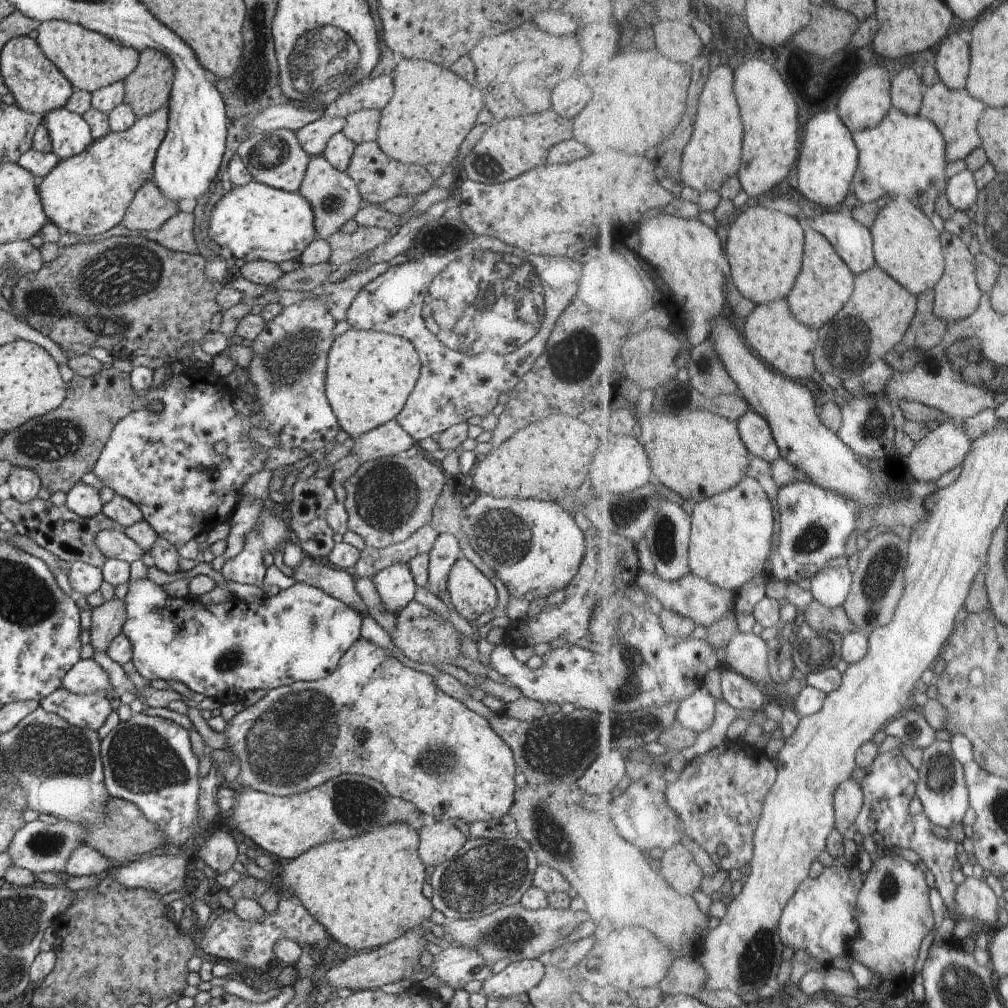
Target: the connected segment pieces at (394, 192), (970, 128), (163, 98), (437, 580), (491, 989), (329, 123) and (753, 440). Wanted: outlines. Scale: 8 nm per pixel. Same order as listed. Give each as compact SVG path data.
M363 142L356 145L346 173L358 186L361 198L376 205L400 195L416 197L425 193L435 181L425 165L398 162L386 156L376 142Z
M944 82L928 88L925 98L924 110L921 114L934 120L948 138L948 160L967 159L973 152L985 146L985 140L980 132L980 123L989 104L975 97L968 88L953 89Z
M154 49L139 52L138 66L123 80L125 95L123 102L130 105L137 118L156 112L167 105L174 82L175 68L169 56Z
M452 534L436 537L436 542L429 552L428 588L434 594L440 594L446 588L448 572L458 559L458 542Z
M539 959L514 961L500 973L485 980L482 992L488 998L499 1000L510 995L528 993L544 978L544 966Z
M322 116L311 123L305 123L304 128L296 131L296 138L311 157L322 156L330 137L341 133L344 126L344 117Z
M754 409L750 410L740 418L739 425L742 436L754 456L767 459L772 464L783 457L773 426L762 413Z

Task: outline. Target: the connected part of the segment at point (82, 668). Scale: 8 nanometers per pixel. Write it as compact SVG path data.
M80 659L64 676L62 687L78 695L101 694L106 696L112 688L106 670L94 659Z

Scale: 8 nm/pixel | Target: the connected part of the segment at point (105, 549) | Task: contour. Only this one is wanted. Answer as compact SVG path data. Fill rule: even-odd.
M102 530L96 536L96 546L107 559L118 558L124 562L132 563L144 556L144 550L130 540L125 533L114 530Z

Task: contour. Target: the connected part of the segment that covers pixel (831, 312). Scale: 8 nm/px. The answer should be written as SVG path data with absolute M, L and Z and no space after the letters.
M807 227L805 267L796 288L789 296L795 315L802 322L818 329L826 326L853 299L857 291L857 275L828 236L815 228Z

